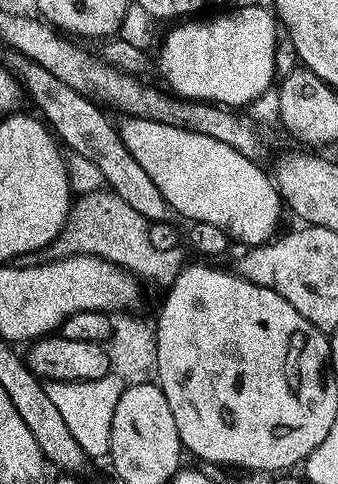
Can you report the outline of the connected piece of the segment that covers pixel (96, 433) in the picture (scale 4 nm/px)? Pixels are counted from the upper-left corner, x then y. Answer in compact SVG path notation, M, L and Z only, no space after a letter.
M108 374L96 380L78 380L72 384L64 380L49 380L46 381L45 387L50 401L57 406L58 413L69 426L69 433L73 434L85 456L106 457L111 451L113 410L117 410L117 402L123 393L123 380Z

